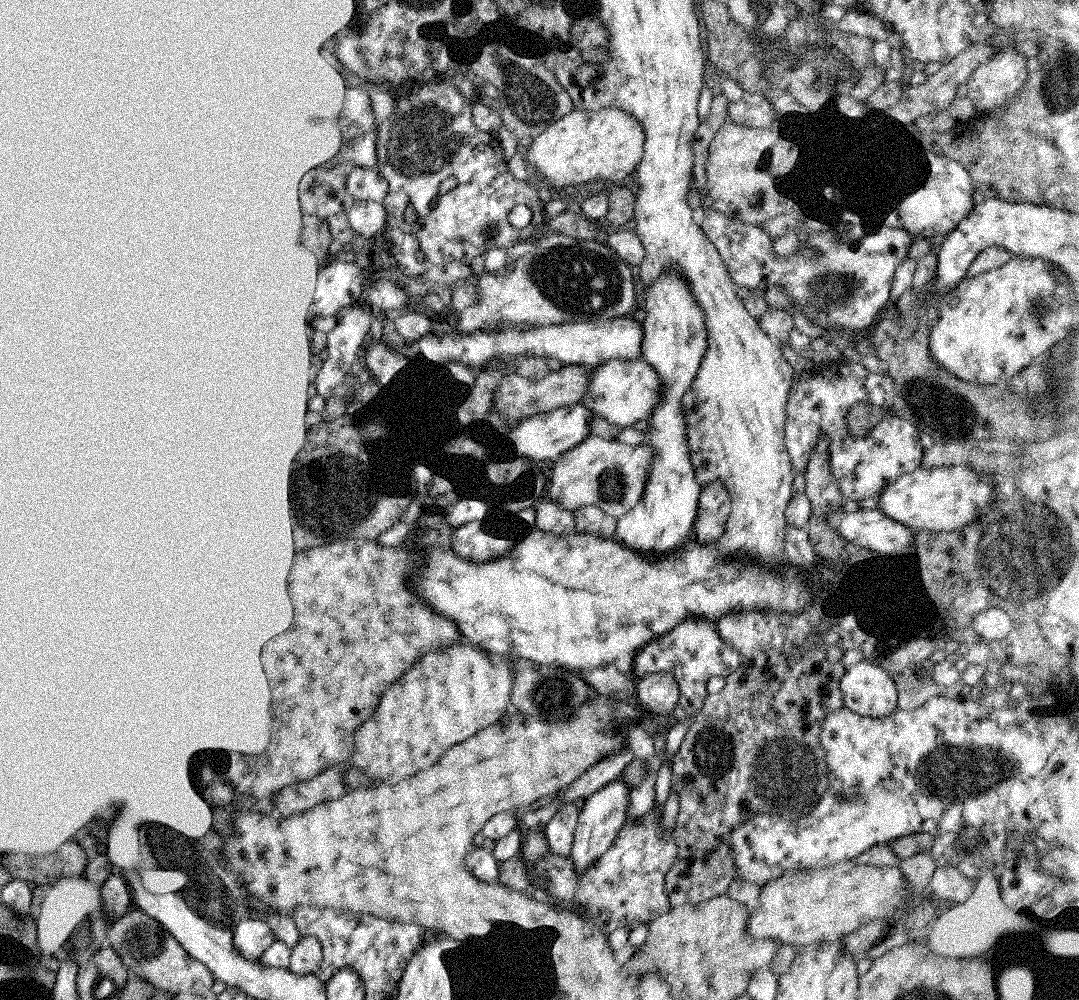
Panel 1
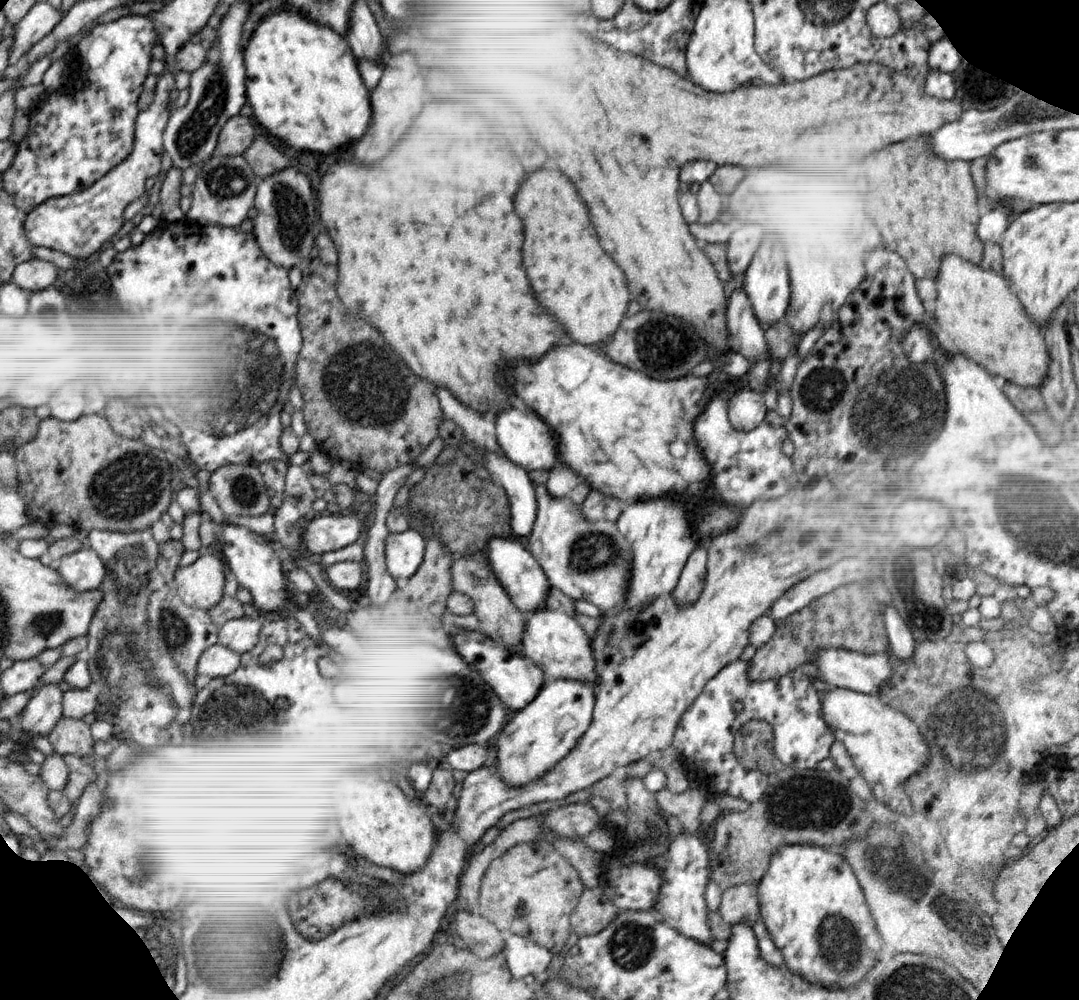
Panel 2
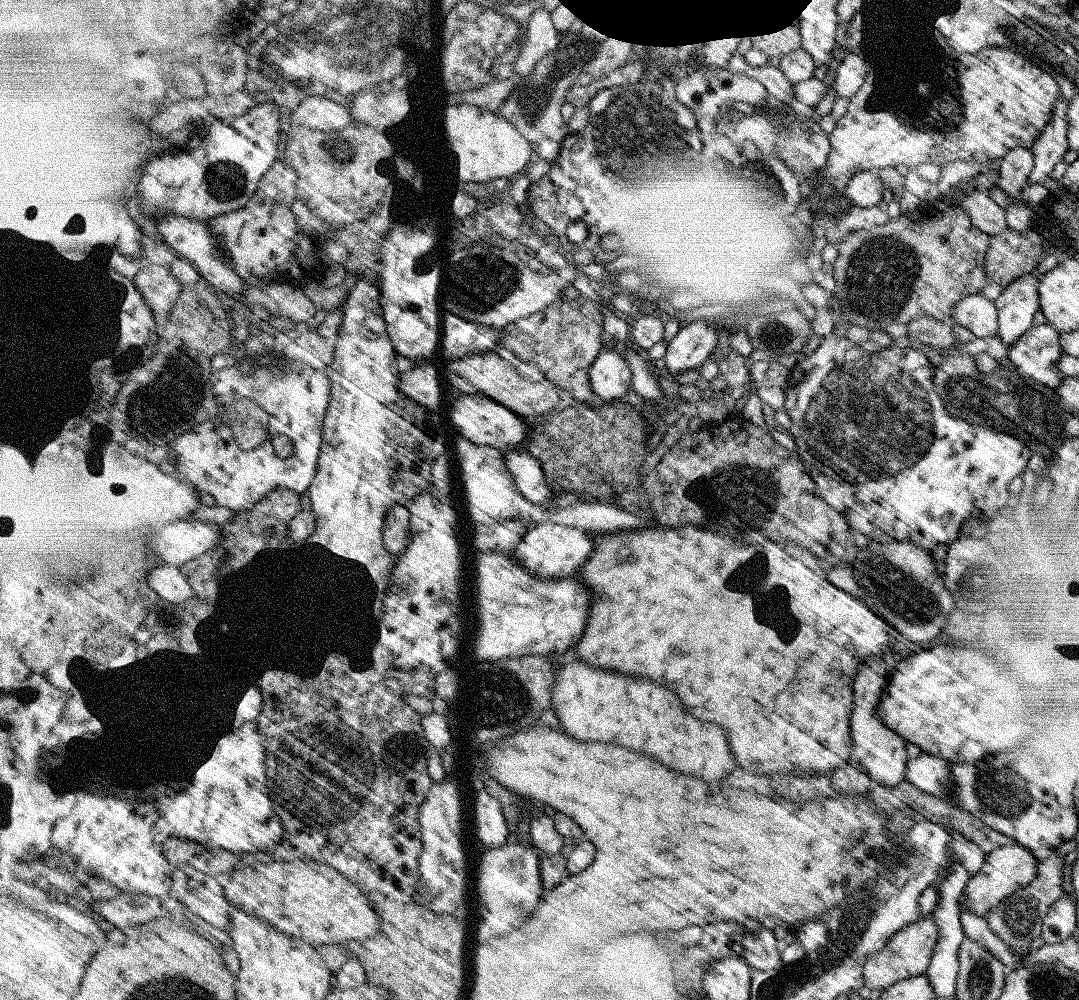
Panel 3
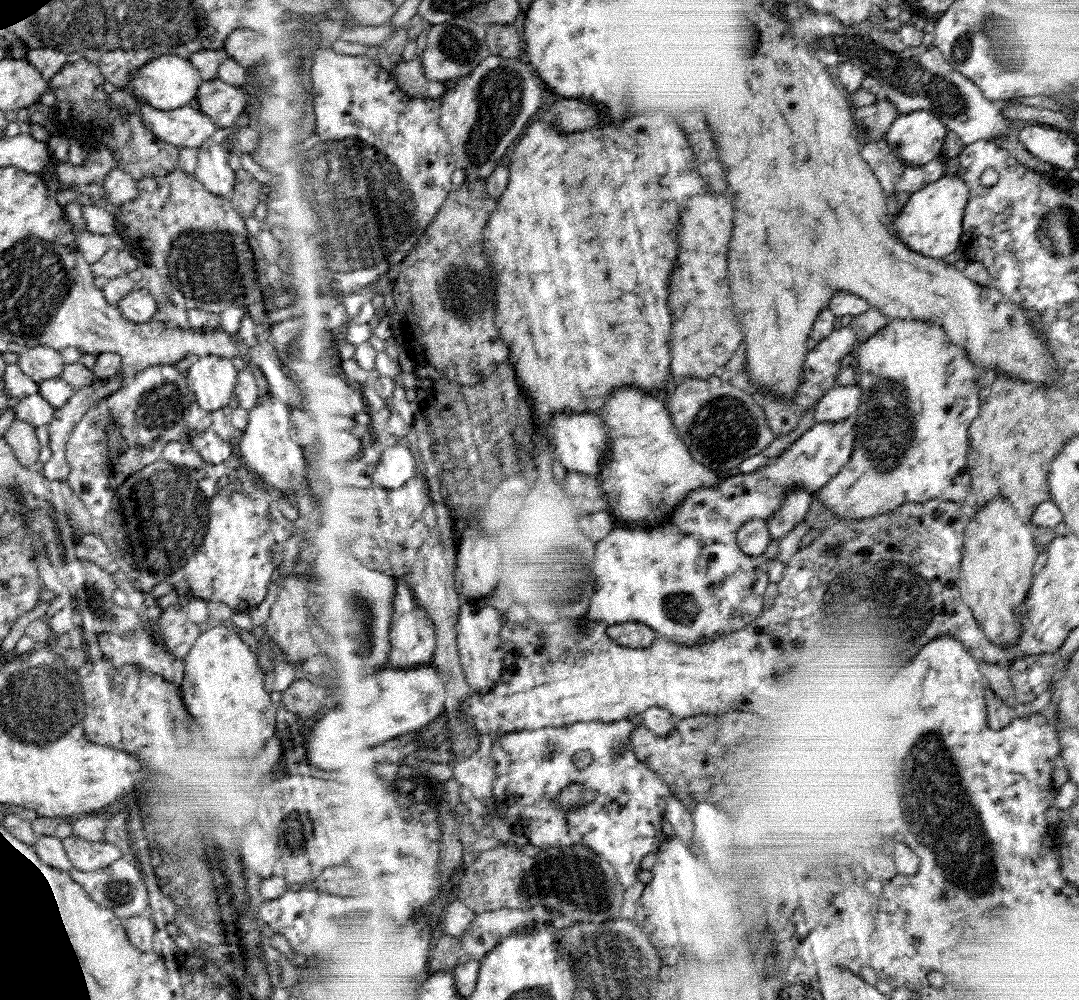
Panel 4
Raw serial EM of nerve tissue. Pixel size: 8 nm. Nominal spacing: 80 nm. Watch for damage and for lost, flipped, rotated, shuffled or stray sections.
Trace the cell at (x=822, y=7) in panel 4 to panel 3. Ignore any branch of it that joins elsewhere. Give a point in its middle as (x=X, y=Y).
(x=907, y=956)

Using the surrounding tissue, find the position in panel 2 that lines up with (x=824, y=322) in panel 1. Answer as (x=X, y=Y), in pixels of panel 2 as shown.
(x=673, y=809)

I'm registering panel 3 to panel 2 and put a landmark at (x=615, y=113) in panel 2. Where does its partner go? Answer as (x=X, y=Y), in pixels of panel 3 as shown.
(x=684, y=861)

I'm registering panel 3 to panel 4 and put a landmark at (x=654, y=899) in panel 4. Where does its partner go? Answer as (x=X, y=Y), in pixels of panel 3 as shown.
(x=129, y=464)

